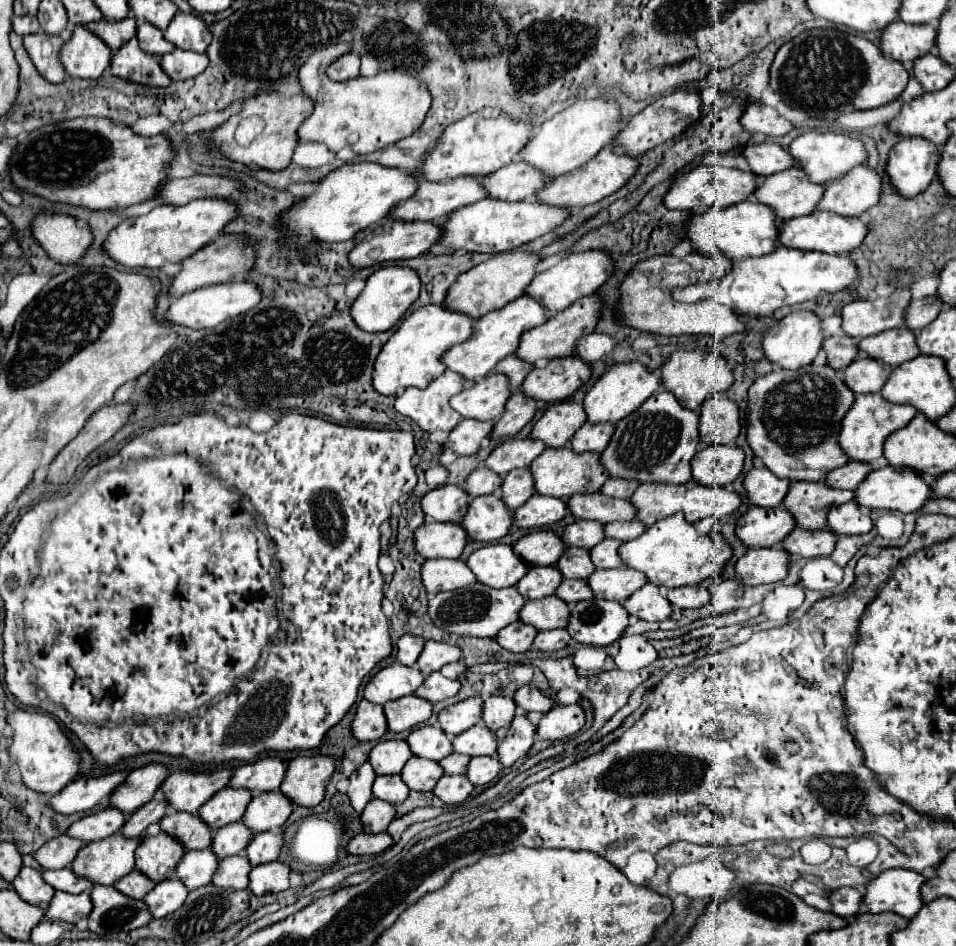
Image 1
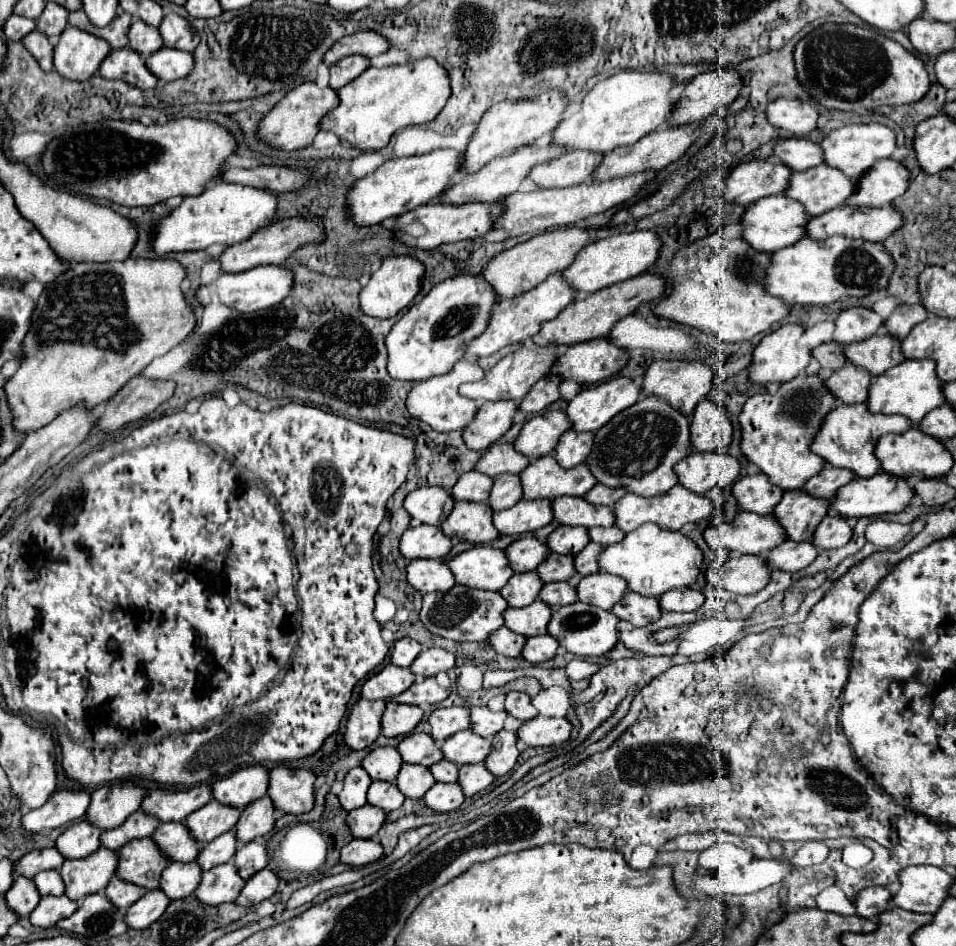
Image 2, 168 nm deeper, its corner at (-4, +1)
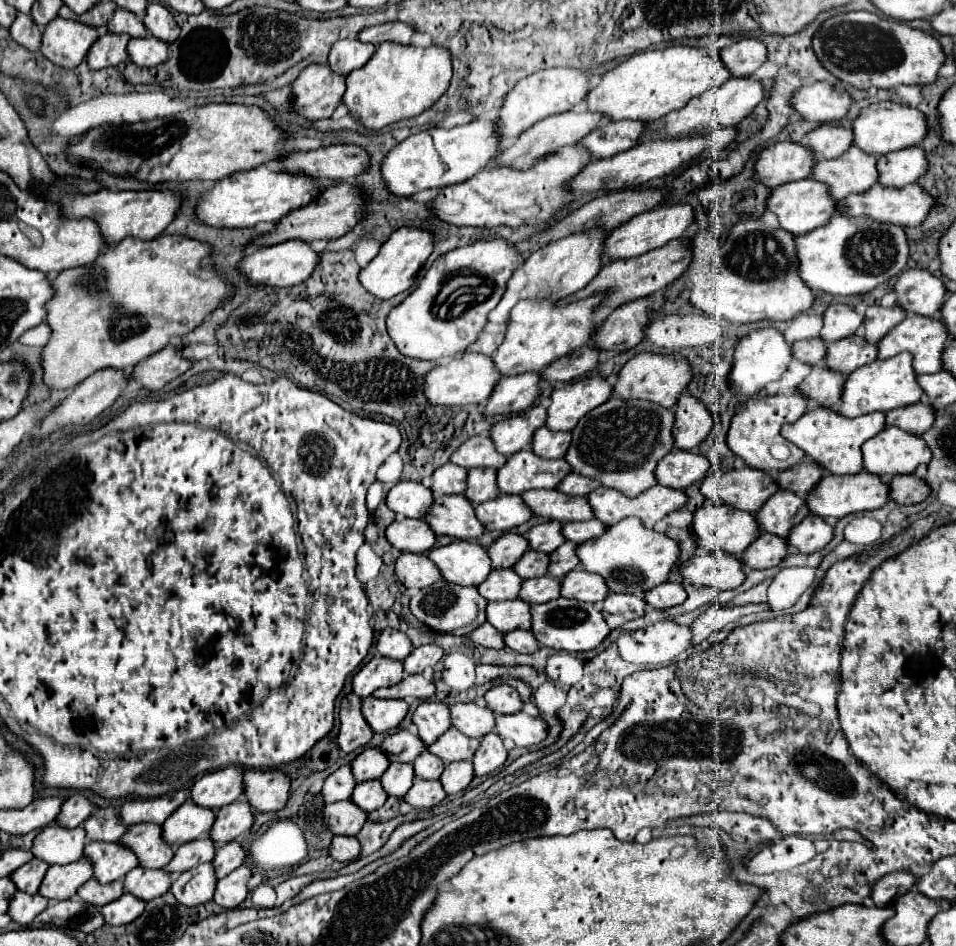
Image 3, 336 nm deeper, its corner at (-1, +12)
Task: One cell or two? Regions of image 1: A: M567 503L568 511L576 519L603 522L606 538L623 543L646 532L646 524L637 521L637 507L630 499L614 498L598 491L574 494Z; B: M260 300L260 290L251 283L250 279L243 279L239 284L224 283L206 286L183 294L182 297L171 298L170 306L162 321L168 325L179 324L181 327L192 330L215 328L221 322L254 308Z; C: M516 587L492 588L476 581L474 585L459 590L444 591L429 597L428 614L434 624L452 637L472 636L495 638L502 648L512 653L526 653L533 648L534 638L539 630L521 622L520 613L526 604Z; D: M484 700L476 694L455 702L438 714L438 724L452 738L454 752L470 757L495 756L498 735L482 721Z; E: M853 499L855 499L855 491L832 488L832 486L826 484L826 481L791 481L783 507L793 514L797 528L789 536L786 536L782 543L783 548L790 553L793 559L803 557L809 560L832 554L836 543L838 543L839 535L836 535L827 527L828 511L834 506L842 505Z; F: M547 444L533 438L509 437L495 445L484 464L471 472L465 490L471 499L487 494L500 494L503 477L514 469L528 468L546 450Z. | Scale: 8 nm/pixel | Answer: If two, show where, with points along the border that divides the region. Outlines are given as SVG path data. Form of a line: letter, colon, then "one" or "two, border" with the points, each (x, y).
A: two, border (636, 519), (610, 521), (604, 524)
B: one
C: two, border (519, 620), (512, 621), (506, 625), (496, 637)
D: two, border (481, 721), (466, 729), (452, 738)
E: two, border (797, 527), (806, 529), (826, 527)
F: two, border (484, 465), (494, 472), (503, 476)

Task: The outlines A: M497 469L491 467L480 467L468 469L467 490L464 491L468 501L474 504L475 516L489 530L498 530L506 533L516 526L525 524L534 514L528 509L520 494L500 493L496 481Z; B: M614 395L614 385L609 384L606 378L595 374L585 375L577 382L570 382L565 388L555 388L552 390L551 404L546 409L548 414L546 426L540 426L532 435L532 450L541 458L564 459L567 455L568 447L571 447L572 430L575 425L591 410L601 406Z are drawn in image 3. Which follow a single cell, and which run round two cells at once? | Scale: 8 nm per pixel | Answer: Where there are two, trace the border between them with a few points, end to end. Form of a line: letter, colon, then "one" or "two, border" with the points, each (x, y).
A: two, border (500, 493), (491, 499), (474, 505)
B: two, border (546, 425), (548, 428), (555, 430), (571, 431)

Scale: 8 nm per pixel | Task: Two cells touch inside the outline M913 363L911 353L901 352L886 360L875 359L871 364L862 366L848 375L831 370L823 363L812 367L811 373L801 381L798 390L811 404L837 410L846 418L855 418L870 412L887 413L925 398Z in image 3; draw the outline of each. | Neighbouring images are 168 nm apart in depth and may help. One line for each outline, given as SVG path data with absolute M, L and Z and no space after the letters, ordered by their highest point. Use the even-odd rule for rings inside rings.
M901 352L886 360L875 359L871 364L851 372L844 382L841 405L837 411L846 418L855 418L870 412L887 413L889 410L910 406L924 399L924 392L920 389L913 363L911 353Z
M824 363L812 367L811 373L799 384L798 390L813 405L837 410L848 375L831 370Z

